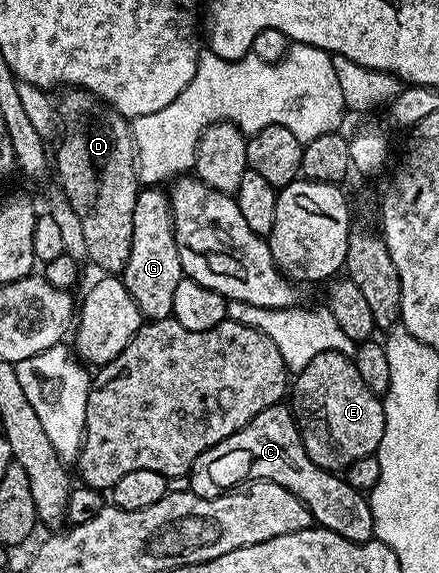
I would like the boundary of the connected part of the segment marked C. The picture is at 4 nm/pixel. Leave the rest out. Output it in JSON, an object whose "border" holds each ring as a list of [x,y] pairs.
{"border":[[[288,405],[262,409],[262,413],[258,413],[242,429],[206,449],[206,453],[194,461],[190,478],[191,490],[203,499],[213,499],[215,495],[231,491],[250,479],[269,479],[297,495],[308,507],[313,520],[326,530],[355,543],[367,543],[374,535],[372,510],[365,492],[354,489],[347,478],[337,472],[322,469],[310,461],[302,445],[300,430],[296,427],[296,416]]]}

